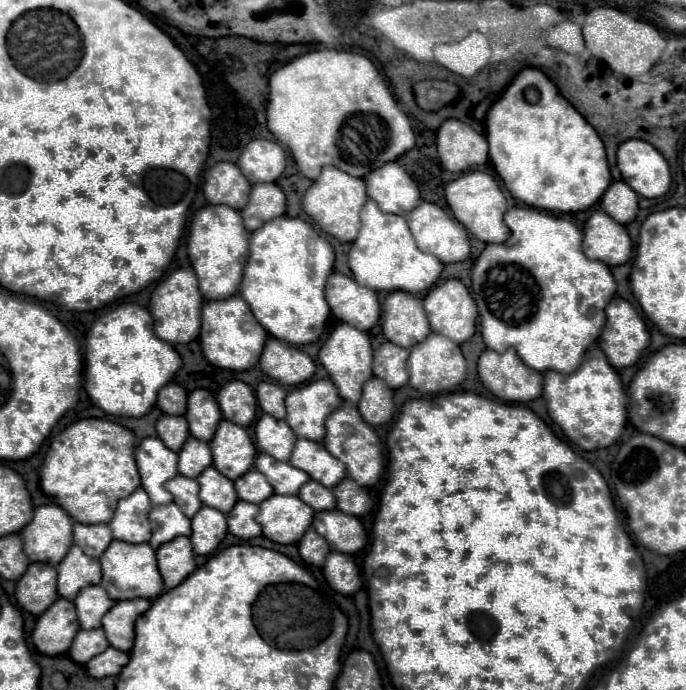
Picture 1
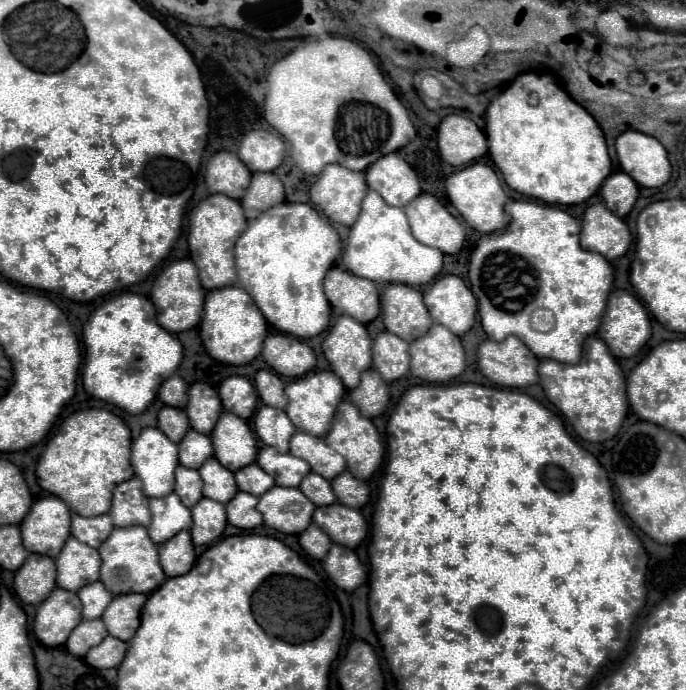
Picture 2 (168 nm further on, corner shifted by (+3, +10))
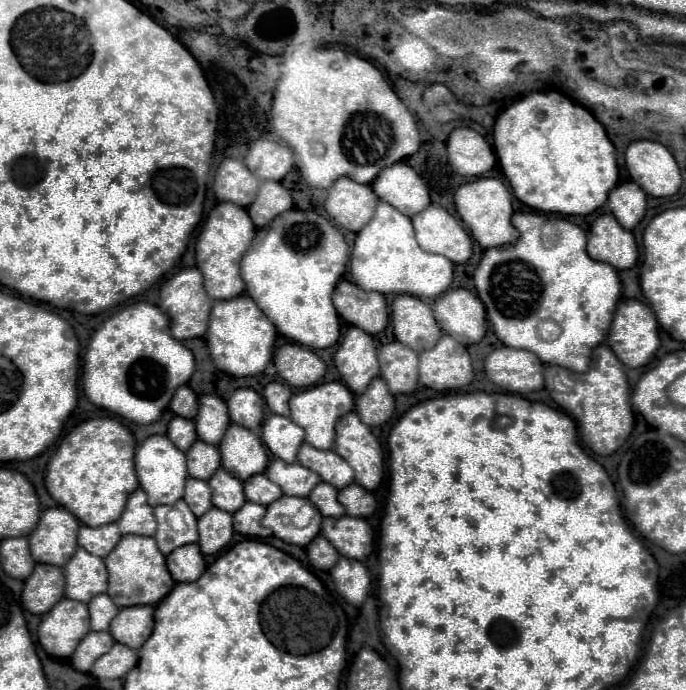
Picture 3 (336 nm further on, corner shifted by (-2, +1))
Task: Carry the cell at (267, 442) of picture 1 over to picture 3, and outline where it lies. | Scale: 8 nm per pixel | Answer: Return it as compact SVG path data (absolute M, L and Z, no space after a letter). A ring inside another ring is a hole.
M271 414L263 422L261 438L273 456L277 456L285 462L295 462L297 450L305 440L305 432L301 430L301 426L297 426L289 418Z

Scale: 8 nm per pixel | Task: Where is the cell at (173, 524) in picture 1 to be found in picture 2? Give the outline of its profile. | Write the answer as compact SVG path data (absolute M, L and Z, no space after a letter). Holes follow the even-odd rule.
M170 493L162 499L150 499L152 523L148 527L148 535L154 543L164 543L176 533L192 527L190 509L182 505L176 493Z

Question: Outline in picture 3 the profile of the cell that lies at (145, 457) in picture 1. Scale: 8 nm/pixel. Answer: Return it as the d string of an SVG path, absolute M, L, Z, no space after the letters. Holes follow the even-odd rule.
M159 434L149 436L137 448L135 470L137 470L137 478L139 478L141 488L147 492L149 506L159 506L159 504L173 506L173 502L177 502L183 496L185 480L187 480L185 454L181 450L177 450L177 446L173 446L173 442L169 442L167 436L159 436Z

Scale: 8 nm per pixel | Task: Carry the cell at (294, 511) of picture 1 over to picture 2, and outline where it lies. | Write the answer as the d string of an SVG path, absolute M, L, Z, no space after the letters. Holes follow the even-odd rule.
M276 485L260 497L256 509L268 527L280 533L300 535L310 525L316 505L300 489Z

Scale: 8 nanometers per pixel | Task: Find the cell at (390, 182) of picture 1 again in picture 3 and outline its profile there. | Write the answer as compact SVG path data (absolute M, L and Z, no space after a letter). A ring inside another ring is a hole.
M397 162L381 170L371 188L381 200L395 206L401 214L409 218L413 214L419 214L421 210L425 210L425 206L431 204L425 182L405 162Z

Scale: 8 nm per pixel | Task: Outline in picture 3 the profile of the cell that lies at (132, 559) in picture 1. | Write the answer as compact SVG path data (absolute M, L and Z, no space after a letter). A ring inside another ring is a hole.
M123 536L113 552L105 558L109 570L109 590L107 594L119 608L137 604L157 604L175 586L171 574L165 570L165 556L157 550L151 536ZM167 574L167 580L165 580Z

